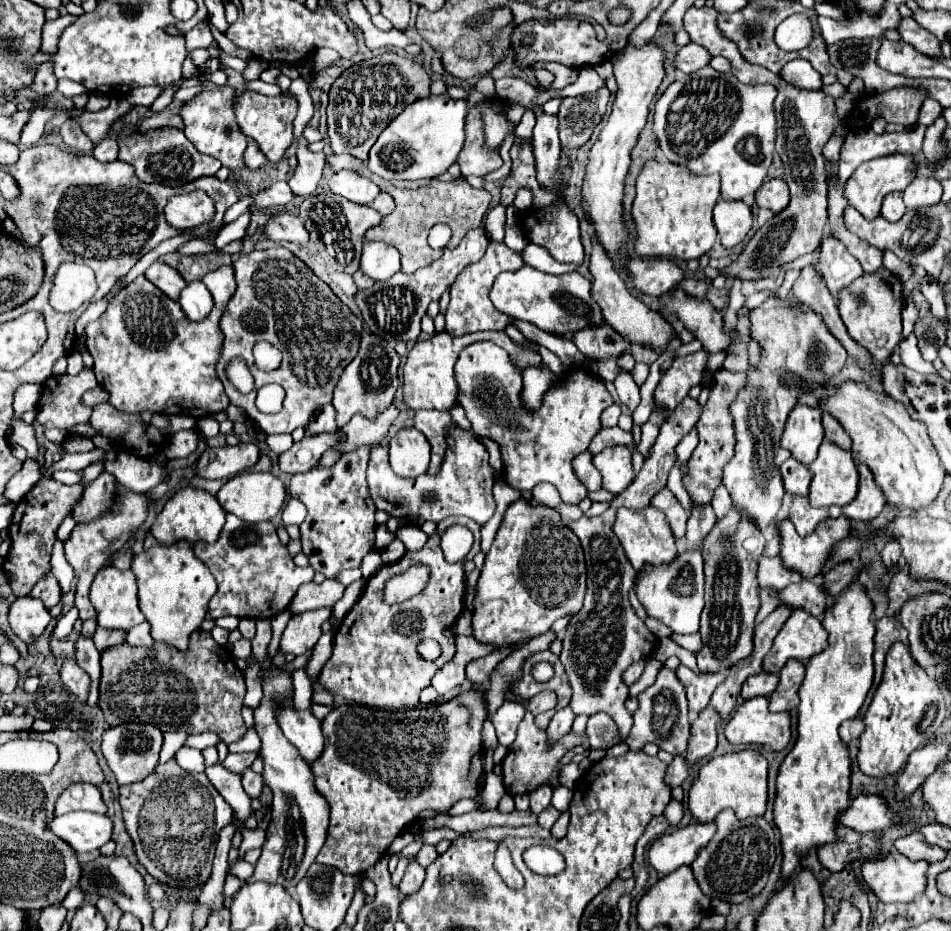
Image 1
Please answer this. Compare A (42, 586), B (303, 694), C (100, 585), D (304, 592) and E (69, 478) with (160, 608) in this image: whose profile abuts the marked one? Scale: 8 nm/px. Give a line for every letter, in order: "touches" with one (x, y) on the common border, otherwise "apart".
A: apart
B: apart
C: touches (136, 594)
D: apart
E: apart

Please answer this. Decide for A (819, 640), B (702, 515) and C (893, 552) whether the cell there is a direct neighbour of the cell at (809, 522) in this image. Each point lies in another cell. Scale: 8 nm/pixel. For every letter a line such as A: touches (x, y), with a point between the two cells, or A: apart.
A: apart
B: apart
C: apart

